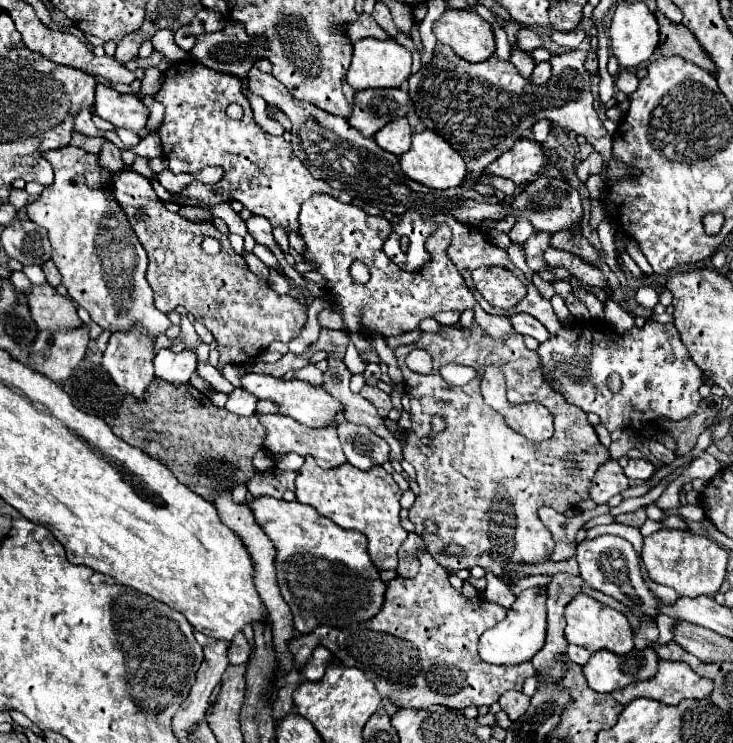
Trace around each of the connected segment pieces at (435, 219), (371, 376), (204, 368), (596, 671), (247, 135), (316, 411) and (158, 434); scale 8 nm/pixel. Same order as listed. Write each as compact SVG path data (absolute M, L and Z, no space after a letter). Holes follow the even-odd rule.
M414 211L400 215L396 221L392 221L390 237L384 241L384 253L392 255L392 261L400 265L400 269L404 271L412 271L412 273L422 271L424 263L428 263L430 259L424 241L428 237L428 231L432 231L440 223L448 223L448 227L452 229L452 243L448 245L448 257L458 267L460 275L466 281L466 287L472 291L477 303L486 313L504 315L504 317L510 317L514 313L528 313L548 329L550 339L541 343L537 349L542 361L540 367L544 371L544 379L548 379L552 389L556 389L568 403L580 407L586 413L596 413L600 417L600 423L610 433L616 429L632 429L634 433L640 433L644 425L658 423L658 419L680 421L696 411L698 403L702 401L698 389L702 387L706 377L704 371L700 371L700 367L690 359L690 353L682 345L674 325L662 325L652 317L648 317L642 329L632 327L624 333L616 333L606 321L592 323L590 329L572 331L556 317L550 299L544 299L534 287L534 283L511 262L506 249L500 249L492 241L488 241L488 235L480 227L460 223L452 217L442 217L442 215L418 217L418 213ZM402 235L410 239L408 253L400 251ZM490 266L500 266L510 270L528 287L528 295L516 307L496 309L474 288L472 271L478 267ZM610 373L618 373L622 377L622 391L616 395L606 387L606 377Z
M368 363L363 375L365 377L366 383L369 385L377 385L380 381L382 371L378 364Z
M199 361L197 373L208 381L217 391L229 394L234 390L233 385L208 361Z
M654 649L632 651L622 657L610 651L596 651L582 671L588 687L598 693L612 693L634 681L650 679L656 673L656 667L658 655Z
M174 61L164 73L164 85L154 99L166 107L158 135L170 171L196 173L208 165L218 165L224 169L224 177L220 183L212 185L214 189L206 189L206 185L192 181L180 193L172 193L174 203L184 205L184 201L176 197L186 199L186 205L206 207L240 201L252 215L266 217L272 227L282 227L286 233L298 233L300 205L312 193L334 195L346 204L351 203L349 193L334 191L328 183L314 179L300 159L296 159L284 137L268 135L258 127L248 99L240 93L238 77L216 73L198 61ZM230 103L238 103L244 109L242 119L230 119L226 115L226 107Z
M246 373L242 375L242 387L250 393L254 393L258 399L272 399L280 405L280 413L290 415L292 419L296 419L302 425L308 427L328 427L328 425L336 425L338 415L344 415L344 405L336 399L332 399L332 395L328 395L328 391L324 391L322 385L310 385L306 381L282 381L276 379L272 375L258 375L258 373Z
M152 379L144 403L132 399L132 395L124 397L112 431L122 441L164 463L180 483L206 501L214 499L214 491L246 483L254 471L252 457L264 445L264 427L256 415L242 417L218 409L192 385L174 385L162 379Z

